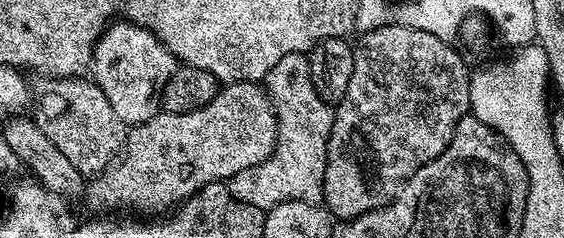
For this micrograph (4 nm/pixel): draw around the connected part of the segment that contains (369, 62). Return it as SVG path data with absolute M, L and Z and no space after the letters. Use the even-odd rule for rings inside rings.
M387 23L385 27L373 27L361 36L362 39L354 47L354 64L352 65L352 78L348 80L348 90L344 97L336 105L332 133L328 137L328 149L326 150L326 168L324 169L324 207L335 220L345 221L355 219L369 211L375 211L378 207L385 207L391 199L397 195L402 184L416 173L428 161L440 157L444 149L452 141L452 133L456 133L456 125L467 115L470 109L470 73L471 68L453 51L451 44L436 37L432 33L424 33L420 29L405 27L399 23Z

